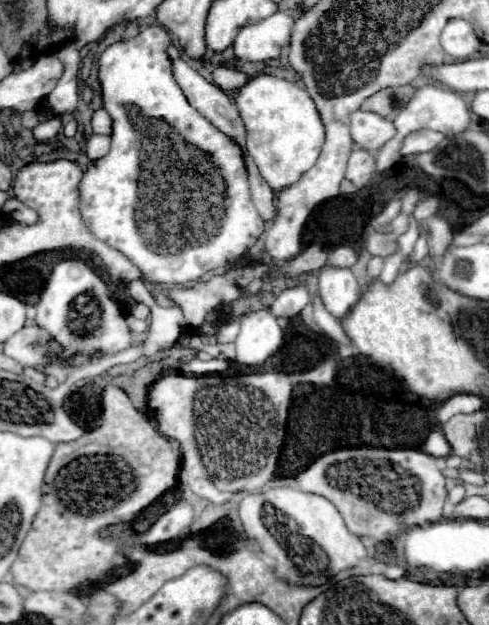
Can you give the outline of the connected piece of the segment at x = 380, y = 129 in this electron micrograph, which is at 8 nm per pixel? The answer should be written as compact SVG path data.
M353 111L351 113L351 137L353 141L367 151L379 149L395 135L395 125L391 121L379 117L369 111Z

